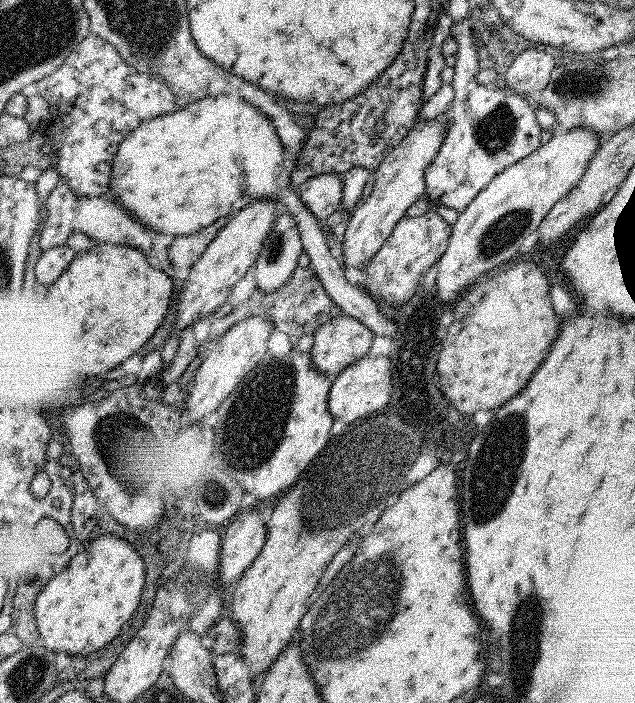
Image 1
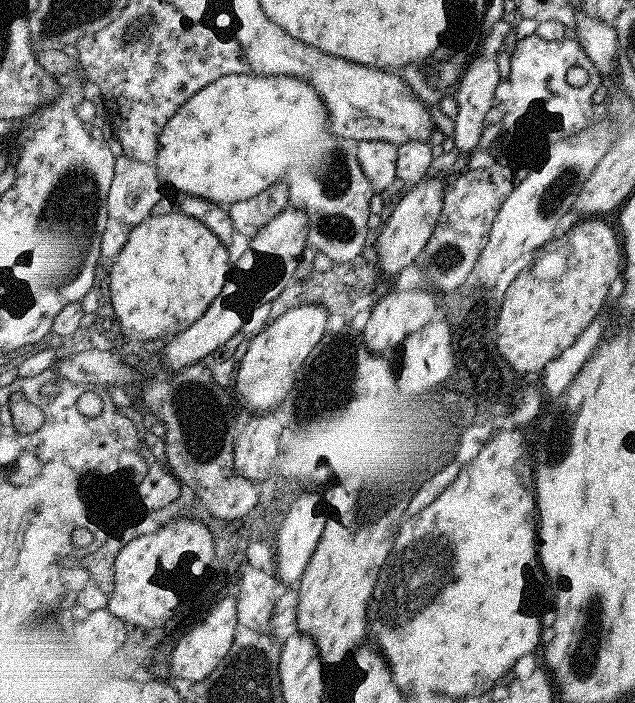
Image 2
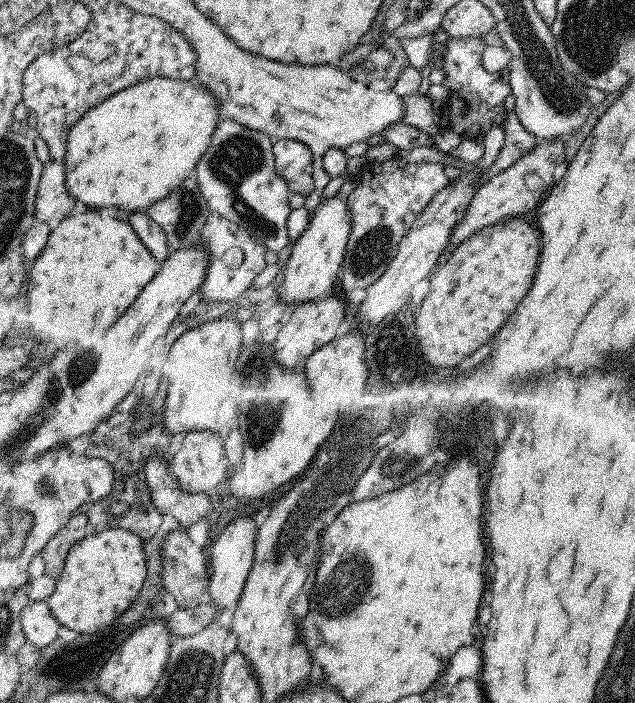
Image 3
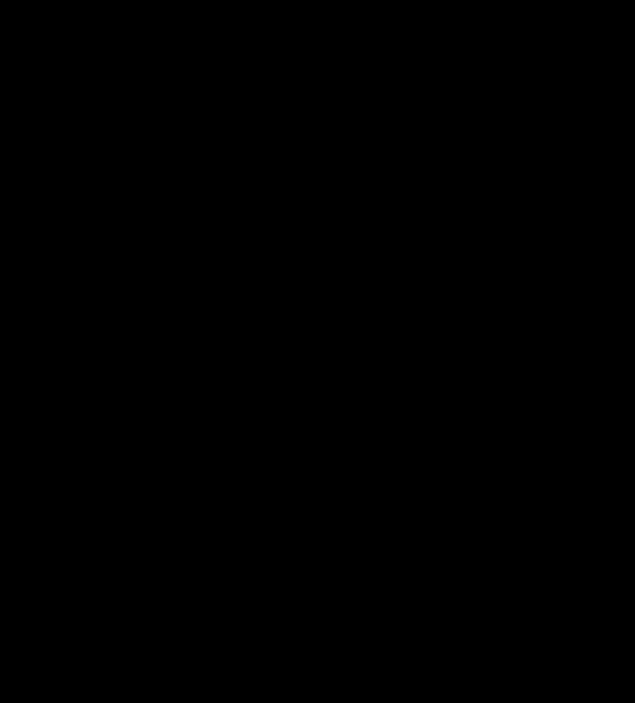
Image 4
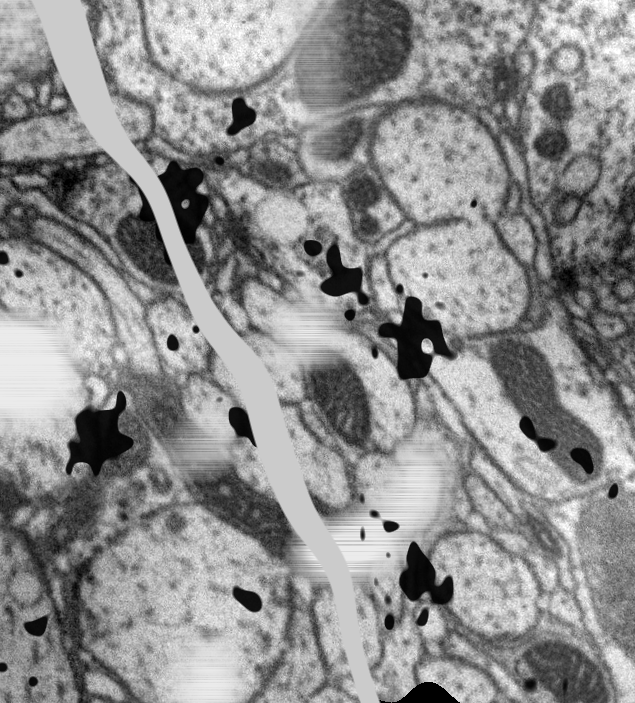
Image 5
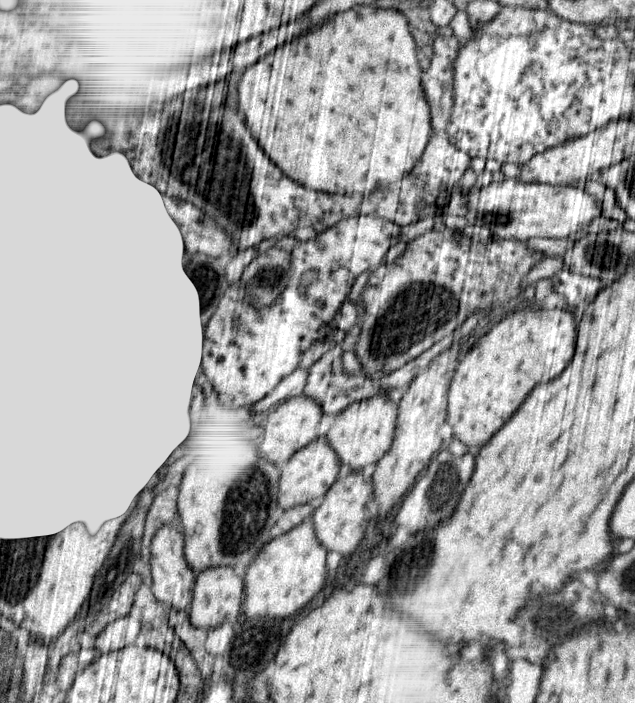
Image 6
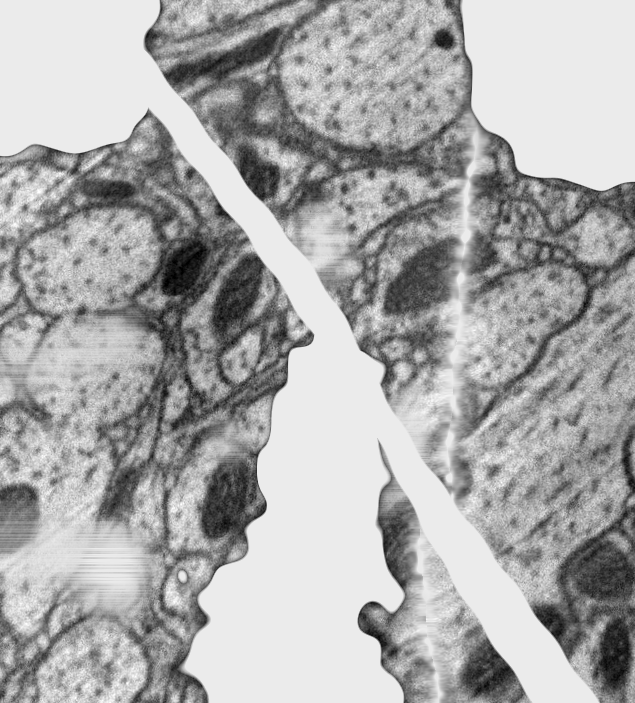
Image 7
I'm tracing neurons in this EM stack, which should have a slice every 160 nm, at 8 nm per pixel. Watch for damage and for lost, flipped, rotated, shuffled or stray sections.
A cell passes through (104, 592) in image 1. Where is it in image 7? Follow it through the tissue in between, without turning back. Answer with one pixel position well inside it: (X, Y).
(93, 673)

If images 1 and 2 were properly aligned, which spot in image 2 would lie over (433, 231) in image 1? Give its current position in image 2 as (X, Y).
(498, 182)

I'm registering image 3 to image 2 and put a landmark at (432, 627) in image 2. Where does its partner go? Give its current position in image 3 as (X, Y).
(378, 621)

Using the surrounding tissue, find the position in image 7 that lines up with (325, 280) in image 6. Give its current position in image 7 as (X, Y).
(351, 231)

